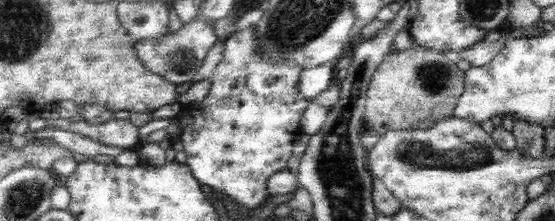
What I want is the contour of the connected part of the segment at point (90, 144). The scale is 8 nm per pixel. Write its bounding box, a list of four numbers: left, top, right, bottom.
[37,125,130,158]

